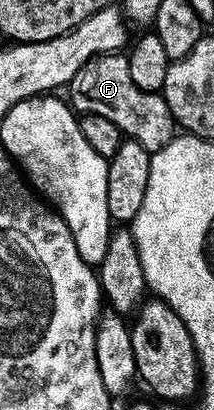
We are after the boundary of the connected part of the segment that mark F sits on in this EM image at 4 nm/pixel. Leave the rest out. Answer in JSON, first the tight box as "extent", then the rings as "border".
{"extent":[68,51,176,154],"border":[[[121,51],[94,56],[78,71],[68,85],[68,103],[75,113],[100,114],[122,132],[123,137],[140,142],[151,154],[159,152],[176,135],[176,125],[168,102],[157,92],[145,92],[132,82],[128,62]]]}

